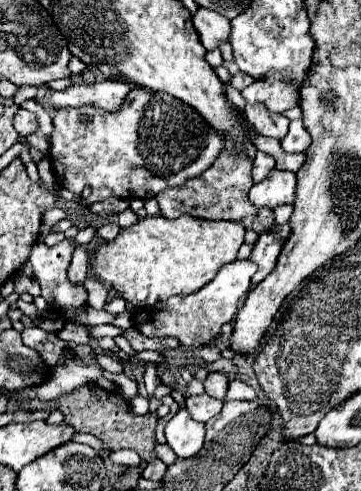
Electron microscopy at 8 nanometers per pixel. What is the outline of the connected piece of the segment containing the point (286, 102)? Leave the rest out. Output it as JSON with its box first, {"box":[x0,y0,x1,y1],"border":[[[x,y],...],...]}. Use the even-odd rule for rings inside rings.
{"box":[241,73,301,113],"border":[[[275,73],[275,77],[255,81],[245,91],[241,91],[241,95],[247,99],[247,103],[261,101],[267,105],[269,111],[283,113],[299,103],[299,89],[301,81],[293,83],[293,79],[285,79],[283,75]]]}

